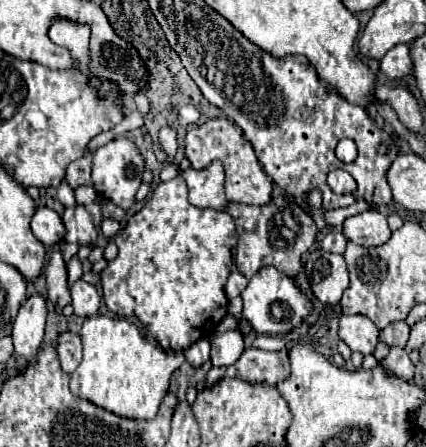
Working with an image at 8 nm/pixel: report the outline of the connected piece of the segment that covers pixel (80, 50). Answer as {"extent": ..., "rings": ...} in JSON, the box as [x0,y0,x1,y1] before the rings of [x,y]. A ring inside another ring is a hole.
{"extent":[49,19,89,73],"rings":[[[57,19],[51,29],[49,37],[53,43],[59,43],[61,47],[67,47],[71,55],[75,55],[79,69],[85,73],[87,71],[87,59],[89,59],[89,27],[71,23],[67,19]]]}

